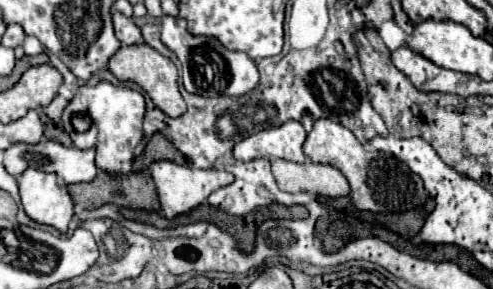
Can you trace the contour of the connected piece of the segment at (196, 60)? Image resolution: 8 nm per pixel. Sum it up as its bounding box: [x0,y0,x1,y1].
[161,16,259,96]

